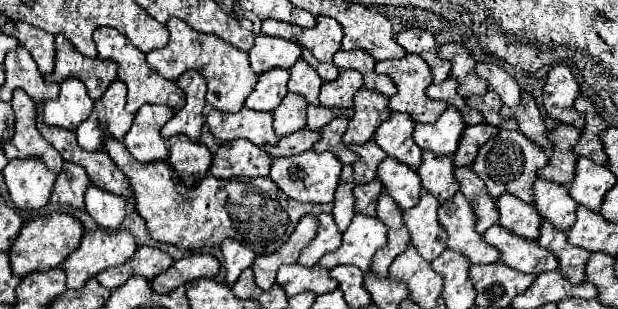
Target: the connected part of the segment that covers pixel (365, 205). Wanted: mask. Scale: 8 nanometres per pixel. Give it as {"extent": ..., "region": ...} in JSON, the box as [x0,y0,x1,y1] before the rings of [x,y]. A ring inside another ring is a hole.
{"extent":[354,180,382,216],"region":[[[378,180],[364,184],[364,186],[356,186],[354,188],[354,196],[356,196],[356,212],[358,214],[366,214],[366,216],[374,216],[376,214],[376,202],[378,196],[382,194],[382,184]]]}

